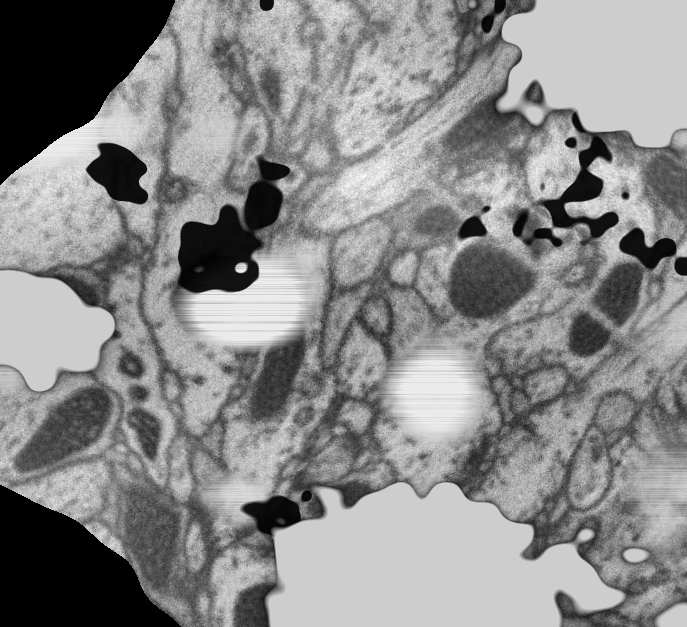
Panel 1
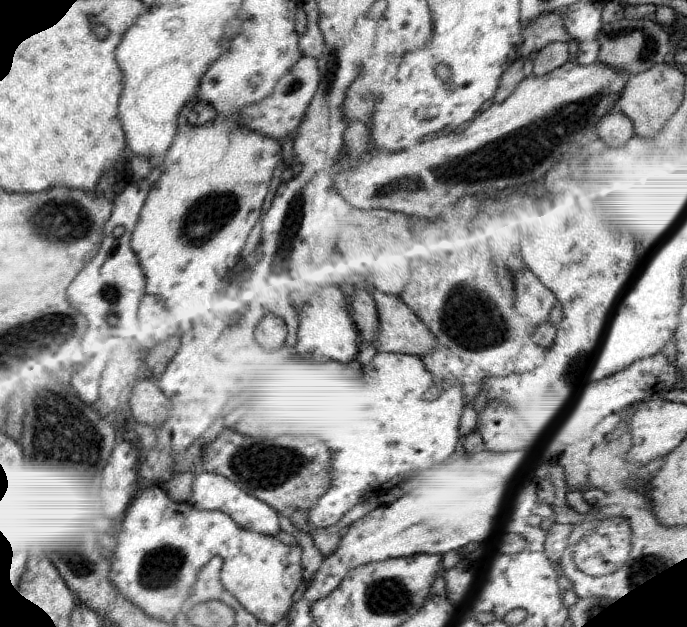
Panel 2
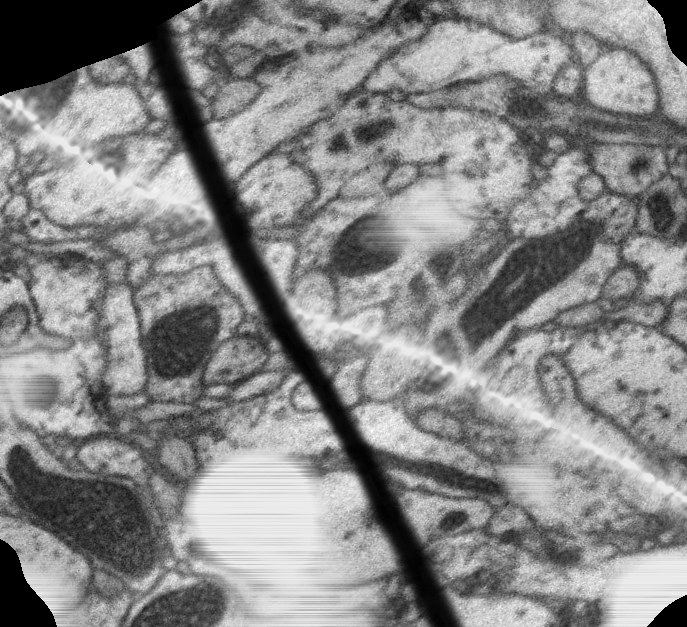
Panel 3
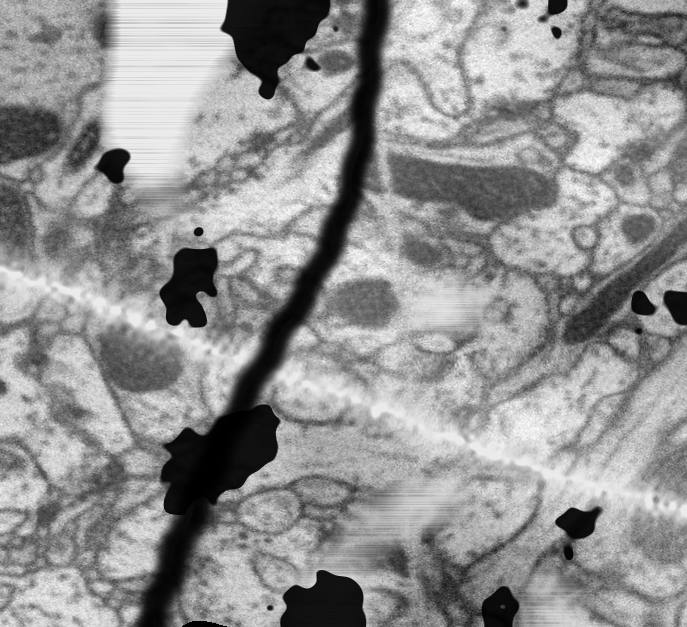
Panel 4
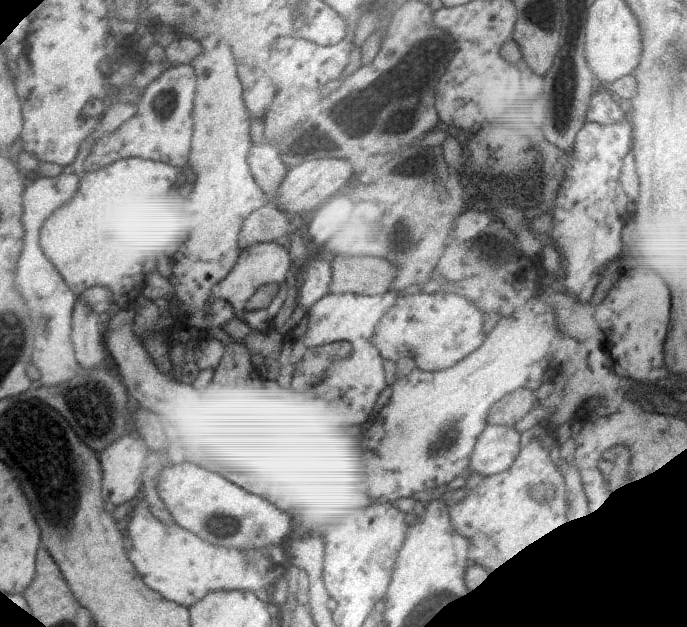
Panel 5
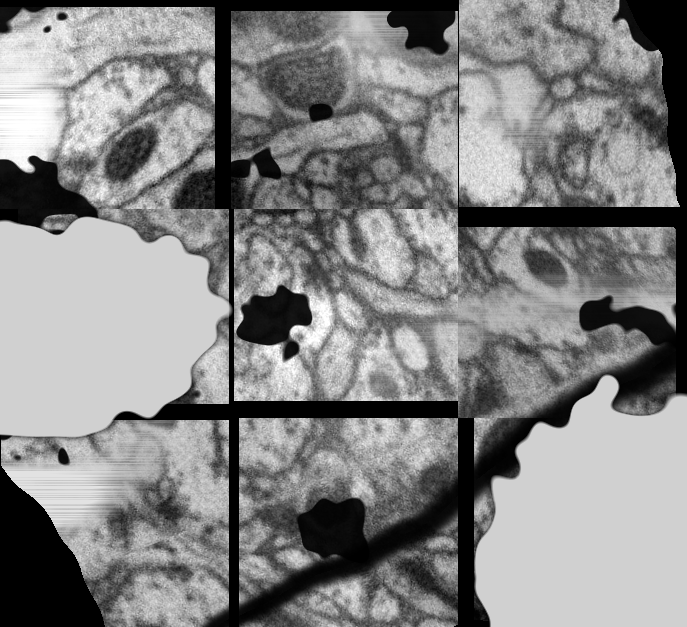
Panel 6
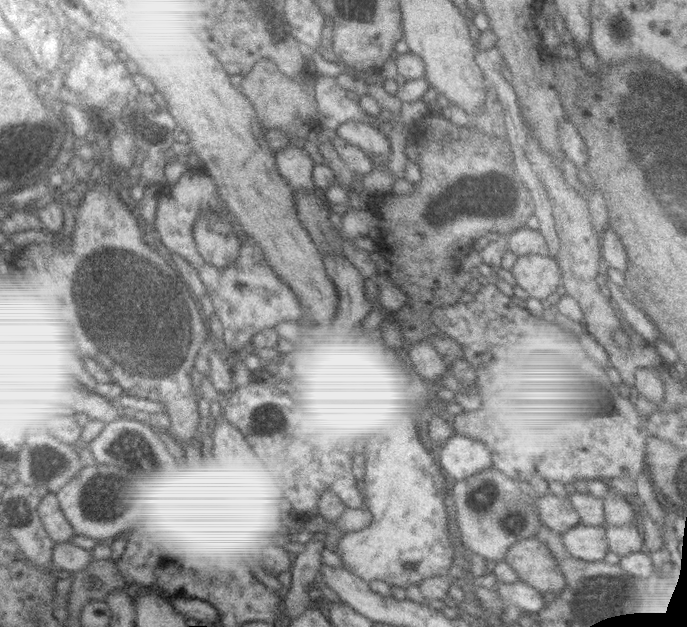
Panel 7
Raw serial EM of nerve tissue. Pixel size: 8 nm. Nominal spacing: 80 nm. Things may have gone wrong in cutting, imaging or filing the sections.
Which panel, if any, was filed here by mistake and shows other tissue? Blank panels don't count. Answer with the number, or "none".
7

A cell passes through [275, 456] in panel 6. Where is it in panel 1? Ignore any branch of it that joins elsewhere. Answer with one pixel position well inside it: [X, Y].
[543, 386]

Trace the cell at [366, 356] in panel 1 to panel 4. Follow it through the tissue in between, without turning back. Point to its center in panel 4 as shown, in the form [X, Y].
[287, 251]

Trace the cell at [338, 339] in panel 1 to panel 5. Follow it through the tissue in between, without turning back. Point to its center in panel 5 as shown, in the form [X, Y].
[267, 226]

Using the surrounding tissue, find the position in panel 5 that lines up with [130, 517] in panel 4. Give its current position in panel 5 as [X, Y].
[329, 571]

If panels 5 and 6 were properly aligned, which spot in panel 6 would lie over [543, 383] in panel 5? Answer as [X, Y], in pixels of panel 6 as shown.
[160, 500]

